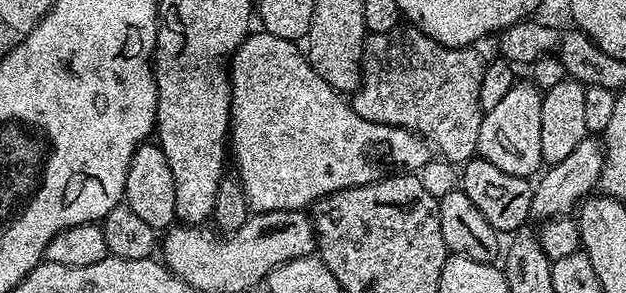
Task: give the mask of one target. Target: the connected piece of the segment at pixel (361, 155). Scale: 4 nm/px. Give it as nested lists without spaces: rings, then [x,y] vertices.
[[[252,31],[247,34],[247,38],[240,43],[239,48],[231,55],[229,62],[229,76],[231,78],[231,124],[229,126],[229,157],[235,160],[234,176],[238,177],[243,184],[245,199],[248,206],[255,213],[268,213],[269,211],[285,211],[286,209],[306,210],[314,206],[315,202],[322,197],[330,197],[337,191],[357,187],[358,185],[368,185],[374,181],[380,181],[384,175],[392,171],[402,171],[407,175],[418,174],[419,170],[425,167],[428,161],[432,160],[433,150],[430,145],[421,137],[416,137],[407,129],[399,125],[382,125],[373,123],[369,119],[361,119],[357,111],[351,108],[350,104],[341,96],[338,89],[334,89],[307,61],[306,52],[296,42],[289,39],[277,39],[277,35],[266,31]]]

